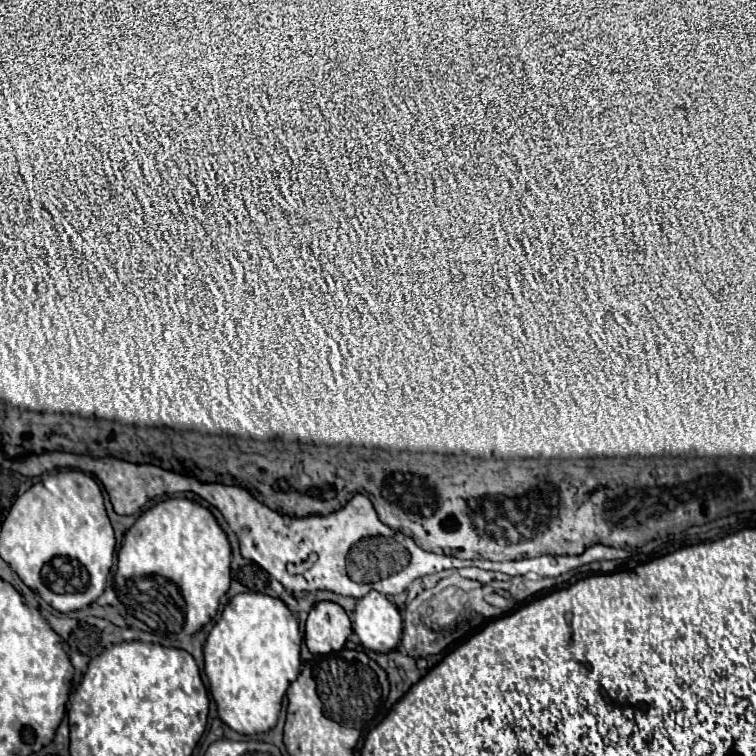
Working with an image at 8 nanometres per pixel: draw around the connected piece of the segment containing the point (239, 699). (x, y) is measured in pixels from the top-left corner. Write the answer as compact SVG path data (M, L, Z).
M240 593L230 599L203 648L210 693L230 729L254 737L276 725L282 697L300 673L301 643L298 621L280 599L262 593Z

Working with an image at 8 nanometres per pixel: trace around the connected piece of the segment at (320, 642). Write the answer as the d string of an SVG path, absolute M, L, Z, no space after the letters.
M316 603L306 619L304 641L314 655L340 651L352 633L352 623L338 603Z

